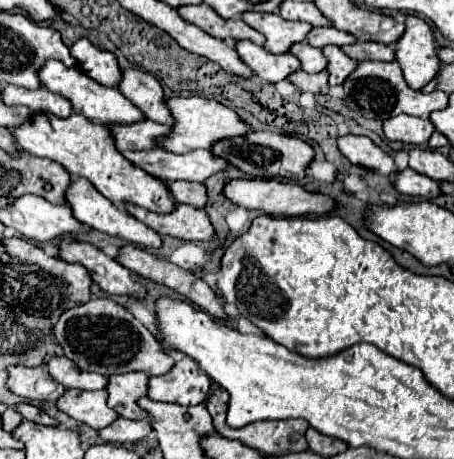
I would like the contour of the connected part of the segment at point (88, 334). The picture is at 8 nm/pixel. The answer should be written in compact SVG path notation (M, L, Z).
M110 298L90 300L82 306L66 310L52 332L64 348L66 358L86 372L110 376L142 370L148 376L162 376L174 366L174 358L162 350L162 344L148 332L148 328Z

